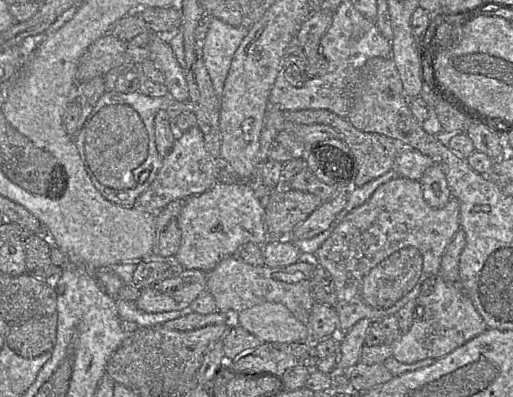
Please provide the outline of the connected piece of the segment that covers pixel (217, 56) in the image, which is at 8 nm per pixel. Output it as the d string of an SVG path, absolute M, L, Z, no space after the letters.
M209 16L209 28L202 42L205 67L214 91L221 98L233 56L249 28L231 26Z

